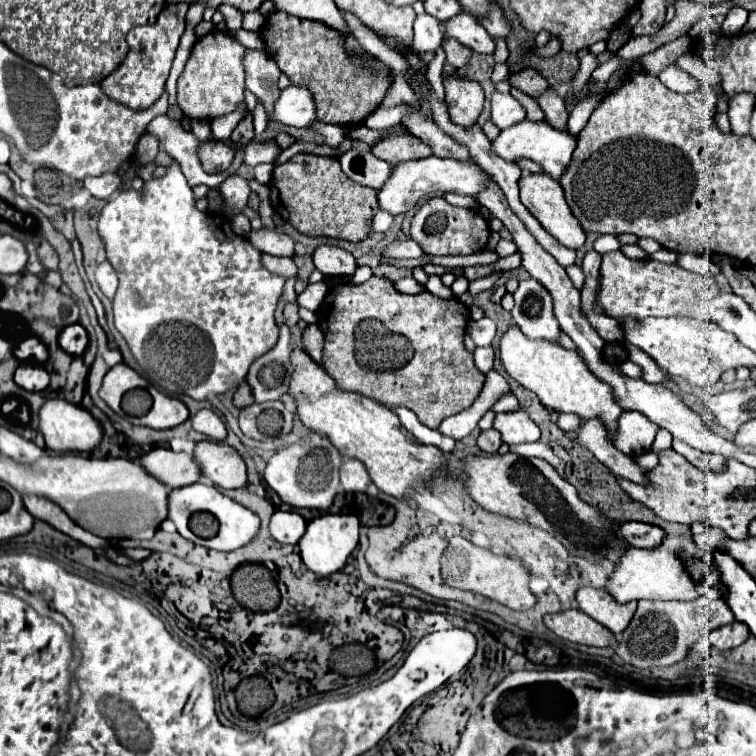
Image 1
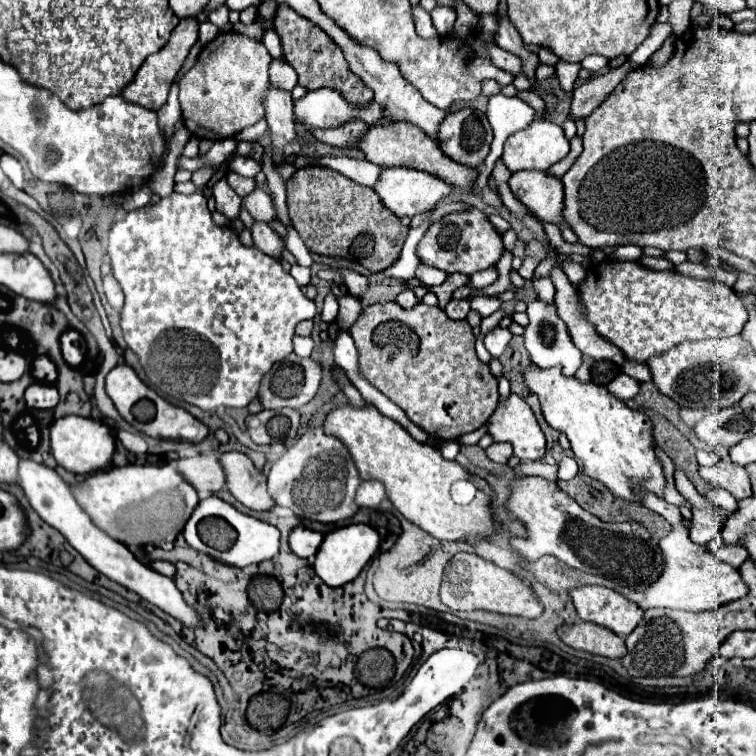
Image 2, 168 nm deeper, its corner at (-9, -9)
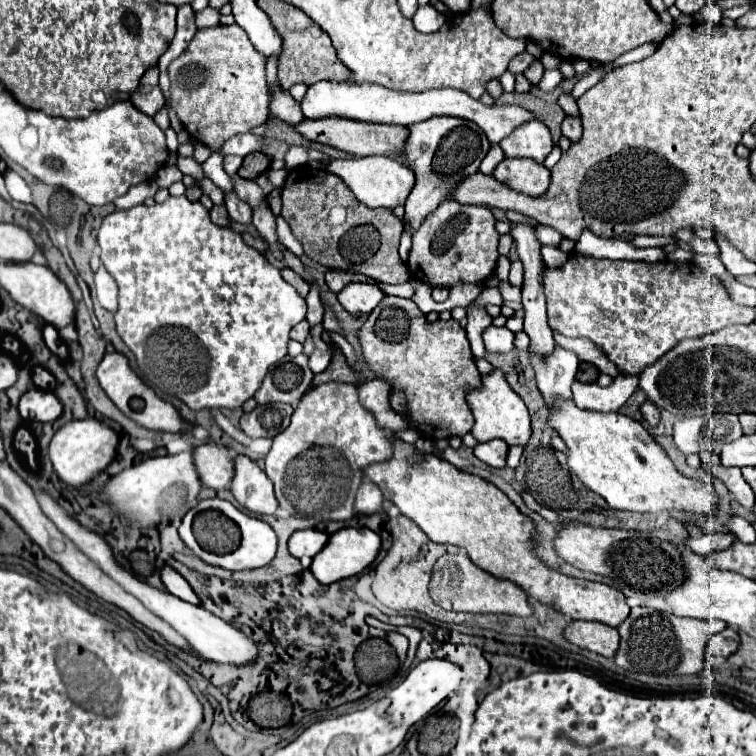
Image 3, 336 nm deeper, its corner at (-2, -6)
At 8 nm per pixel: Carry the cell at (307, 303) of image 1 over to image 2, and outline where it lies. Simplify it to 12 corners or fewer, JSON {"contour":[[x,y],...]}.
{"contour":[[172,193],[110,229],[162,393],[246,407],[316,303]]}

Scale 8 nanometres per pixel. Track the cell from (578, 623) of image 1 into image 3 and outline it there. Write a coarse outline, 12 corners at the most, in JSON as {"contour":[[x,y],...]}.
{"contour":[[573,620],[563,636],[613,658],[619,632],[601,622]]}

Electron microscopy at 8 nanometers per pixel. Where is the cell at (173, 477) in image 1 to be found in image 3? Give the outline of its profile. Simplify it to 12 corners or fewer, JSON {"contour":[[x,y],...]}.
{"contour":[[201,444],[193,462],[203,486],[229,488],[233,458],[227,448]]}

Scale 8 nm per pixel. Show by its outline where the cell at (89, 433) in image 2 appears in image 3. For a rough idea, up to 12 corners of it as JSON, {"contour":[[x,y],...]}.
{"contour":[[95,418],[55,432],[49,458],[65,484],[89,482],[119,436]]}

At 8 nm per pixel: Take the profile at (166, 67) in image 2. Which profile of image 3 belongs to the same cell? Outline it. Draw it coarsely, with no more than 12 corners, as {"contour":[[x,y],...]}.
{"contour":[[159,68],[143,74],[131,102],[147,116],[165,104]]}

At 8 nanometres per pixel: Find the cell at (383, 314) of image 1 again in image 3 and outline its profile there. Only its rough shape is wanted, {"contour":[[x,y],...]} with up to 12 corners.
{"contour":[[387,296],[363,360],[429,440],[463,438],[481,386],[457,320]]}

